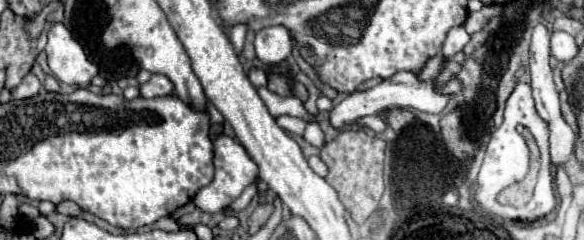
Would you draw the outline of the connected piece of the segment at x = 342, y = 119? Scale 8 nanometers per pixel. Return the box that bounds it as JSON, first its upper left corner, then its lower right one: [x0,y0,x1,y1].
[330,56,450,128]

